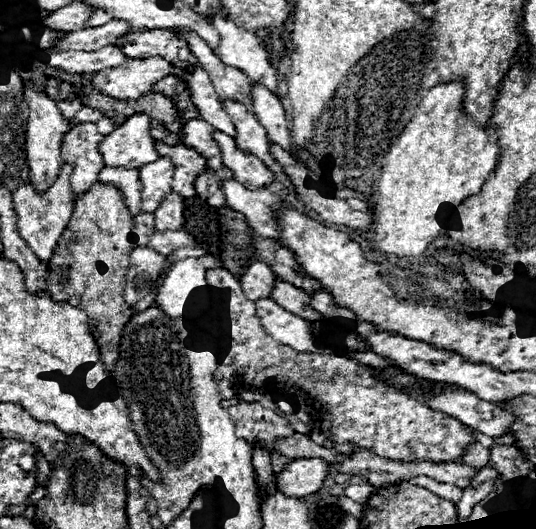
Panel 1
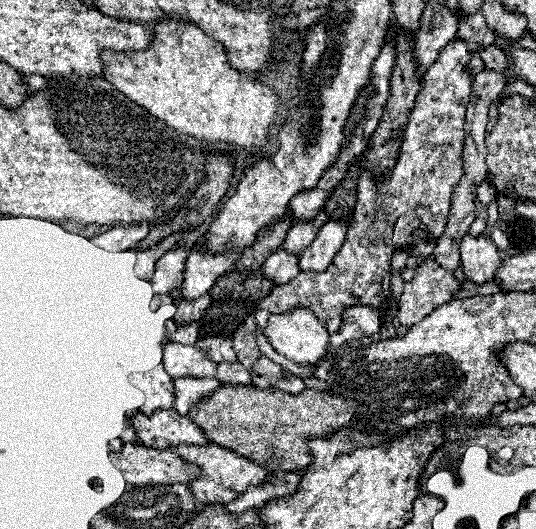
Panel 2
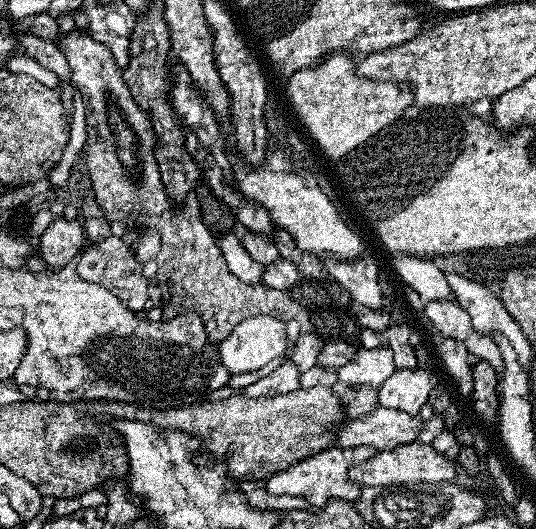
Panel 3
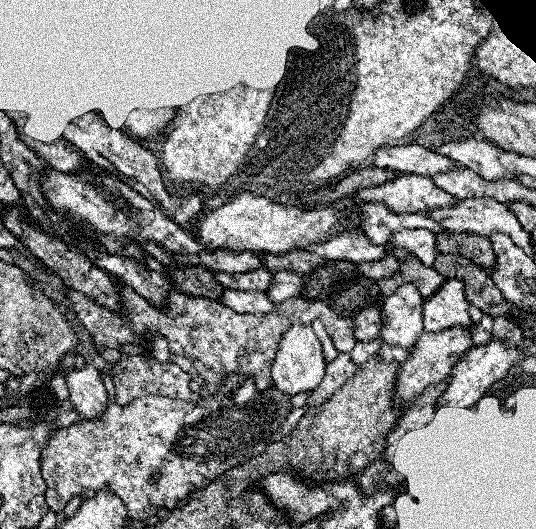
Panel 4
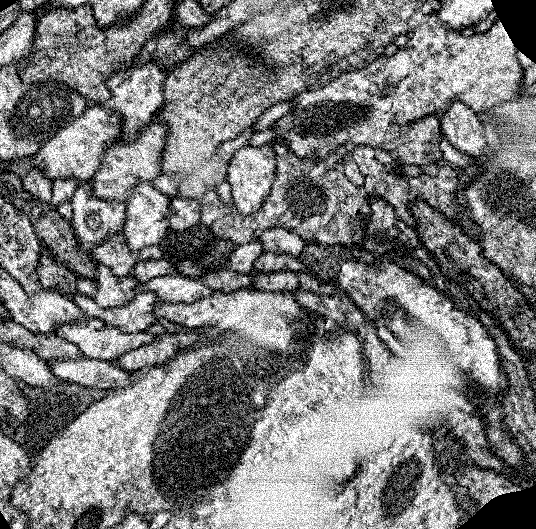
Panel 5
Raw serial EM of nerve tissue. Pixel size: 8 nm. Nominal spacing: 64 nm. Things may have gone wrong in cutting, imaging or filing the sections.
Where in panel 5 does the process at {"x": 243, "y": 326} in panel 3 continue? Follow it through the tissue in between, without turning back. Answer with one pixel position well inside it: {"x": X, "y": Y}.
{"x": 251, "y": 172}

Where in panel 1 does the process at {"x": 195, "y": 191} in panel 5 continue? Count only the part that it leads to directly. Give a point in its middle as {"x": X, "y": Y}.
{"x": 143, "y": 228}

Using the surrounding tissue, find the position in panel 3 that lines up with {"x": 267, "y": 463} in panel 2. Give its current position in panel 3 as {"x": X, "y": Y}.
{"x": 285, "y": 469}

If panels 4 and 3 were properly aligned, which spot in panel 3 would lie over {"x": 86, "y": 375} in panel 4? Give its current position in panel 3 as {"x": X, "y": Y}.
{"x": 67, "y": 235}

